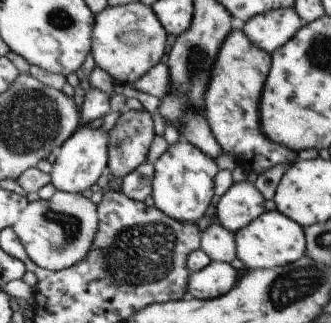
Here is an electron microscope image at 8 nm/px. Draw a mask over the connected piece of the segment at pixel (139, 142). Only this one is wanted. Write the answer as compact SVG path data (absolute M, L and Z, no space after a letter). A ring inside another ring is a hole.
M125 109L118 117L114 128L108 132L108 173L110 177L124 178L146 162L148 151L154 142L154 121L146 110Z

